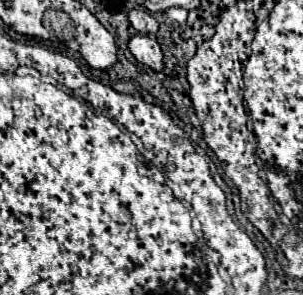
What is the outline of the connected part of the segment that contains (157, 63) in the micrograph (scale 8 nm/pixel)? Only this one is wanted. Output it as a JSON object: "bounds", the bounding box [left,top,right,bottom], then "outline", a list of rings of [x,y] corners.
{"bounds":[129,34,163,72],"outline":[[[137,34],[129,40],[129,52],[135,56],[137,64],[147,66],[155,72],[163,70],[163,52],[159,42],[155,38]]]}

